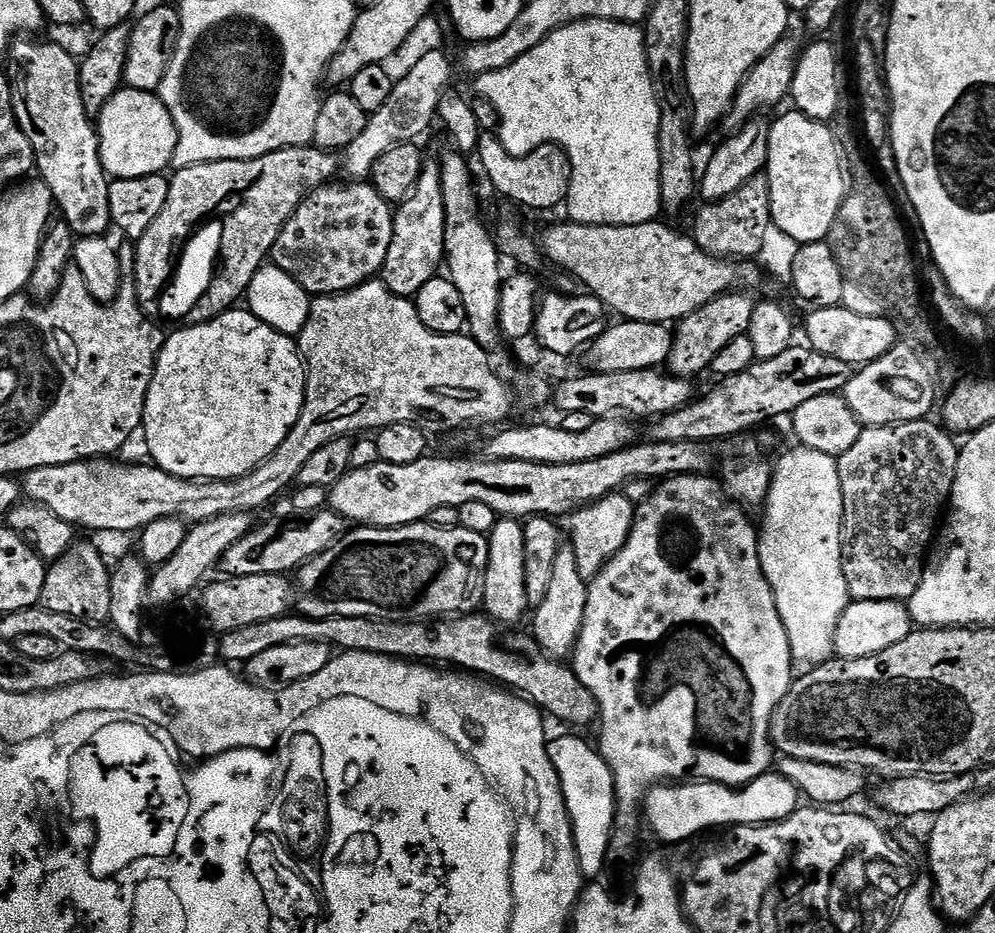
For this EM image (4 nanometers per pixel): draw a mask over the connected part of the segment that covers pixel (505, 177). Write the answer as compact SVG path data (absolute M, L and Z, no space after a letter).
M488 130L481 131L478 141L480 164L488 180L508 200L524 208L556 208L565 203L572 185L572 163L562 148L544 144L525 156L511 156Z

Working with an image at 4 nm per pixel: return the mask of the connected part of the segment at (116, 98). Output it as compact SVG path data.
M124 86L113 94L98 117L100 157L109 177L142 178L159 176L172 163L178 146L178 130L170 110L156 92L143 92Z

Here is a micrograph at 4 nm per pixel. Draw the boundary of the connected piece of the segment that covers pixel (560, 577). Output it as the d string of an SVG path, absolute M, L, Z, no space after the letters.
M571 546L561 547L558 558L554 558L554 575L550 578L550 590L546 590L546 598L542 603L535 605L536 617L533 618L530 628L531 635L536 637L549 656L571 657L584 626L588 585L589 581L584 580L582 574L578 574L574 550Z

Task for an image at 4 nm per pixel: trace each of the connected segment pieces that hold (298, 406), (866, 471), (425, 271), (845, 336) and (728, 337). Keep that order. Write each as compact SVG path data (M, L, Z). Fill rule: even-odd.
M238 311L224 312L205 324L177 328L161 346L144 403L142 437L148 443L151 463L178 478L233 480L250 474L282 446L300 417L308 373L299 343L266 326L252 312Z
M925 418L885 428L865 427L858 442L836 461L844 499L844 573L853 601L907 602L922 582L930 549L938 536L938 525L952 498L960 457L958 444L952 441L955 439L939 423L930 421Z
M428 158L414 190L394 212L394 238L390 242L390 251L386 253L382 273L388 289L399 296L416 297L418 290L434 279L445 263L445 238L446 194L442 194L442 170L439 159Z
M843 306L812 308L809 313L807 347L813 348L818 354L838 358L841 362L853 366L872 364L878 358L885 356L898 343L896 328L888 321L887 315L854 314L854 310Z
M744 290L726 292L706 302L706 306L702 306L685 320L679 321L674 328L672 349L666 361L667 371L681 378L696 378L699 372L707 373L714 358L718 358L718 353L730 342L734 342L734 338L747 333L757 305L757 301L748 296L751 295Z

